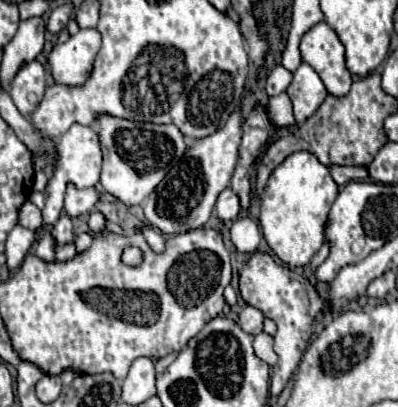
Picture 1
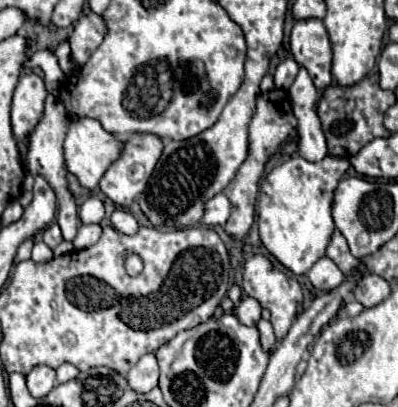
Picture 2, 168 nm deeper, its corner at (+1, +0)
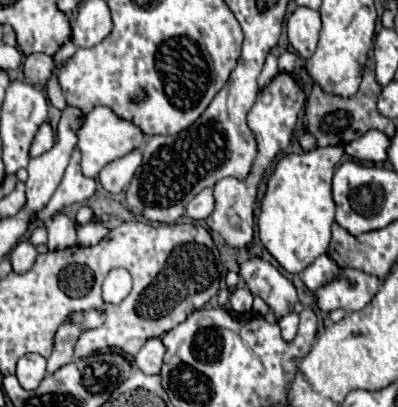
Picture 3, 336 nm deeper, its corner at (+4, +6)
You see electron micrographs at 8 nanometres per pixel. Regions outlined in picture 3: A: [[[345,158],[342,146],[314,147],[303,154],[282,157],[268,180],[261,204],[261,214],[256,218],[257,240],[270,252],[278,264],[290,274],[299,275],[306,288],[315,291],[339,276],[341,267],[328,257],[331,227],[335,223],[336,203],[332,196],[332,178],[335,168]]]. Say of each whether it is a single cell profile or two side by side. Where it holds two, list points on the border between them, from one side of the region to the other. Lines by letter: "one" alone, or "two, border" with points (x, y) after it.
A: two, border (326, 255), (318, 255), (299, 275)

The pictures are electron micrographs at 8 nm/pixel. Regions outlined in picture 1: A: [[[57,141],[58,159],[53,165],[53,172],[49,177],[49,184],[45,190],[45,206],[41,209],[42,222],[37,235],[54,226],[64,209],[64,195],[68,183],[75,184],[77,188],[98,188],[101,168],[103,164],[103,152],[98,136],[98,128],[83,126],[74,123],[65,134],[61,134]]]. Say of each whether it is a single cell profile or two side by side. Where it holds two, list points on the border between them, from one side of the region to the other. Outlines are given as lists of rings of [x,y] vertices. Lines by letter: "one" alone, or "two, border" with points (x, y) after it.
A: one

